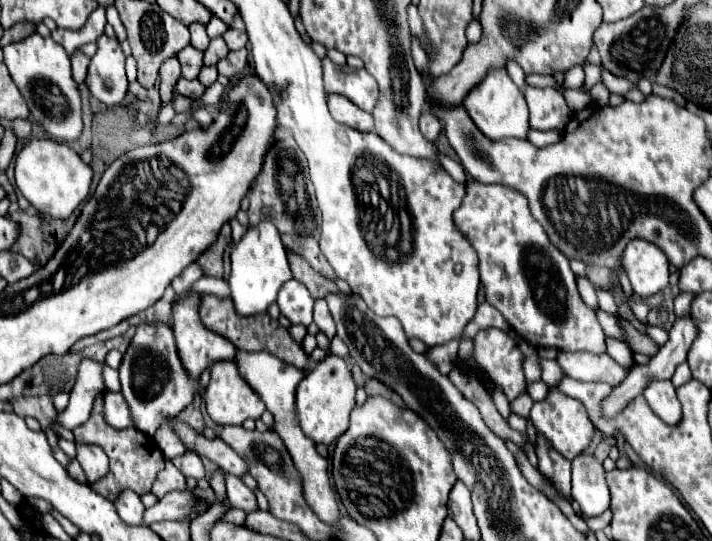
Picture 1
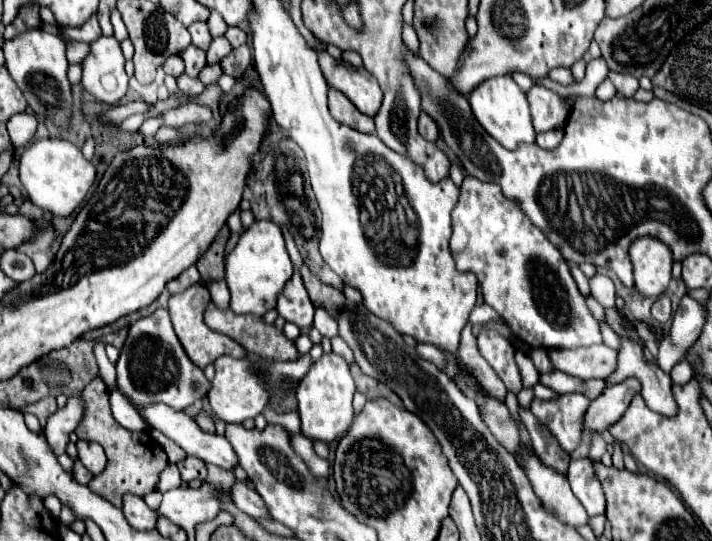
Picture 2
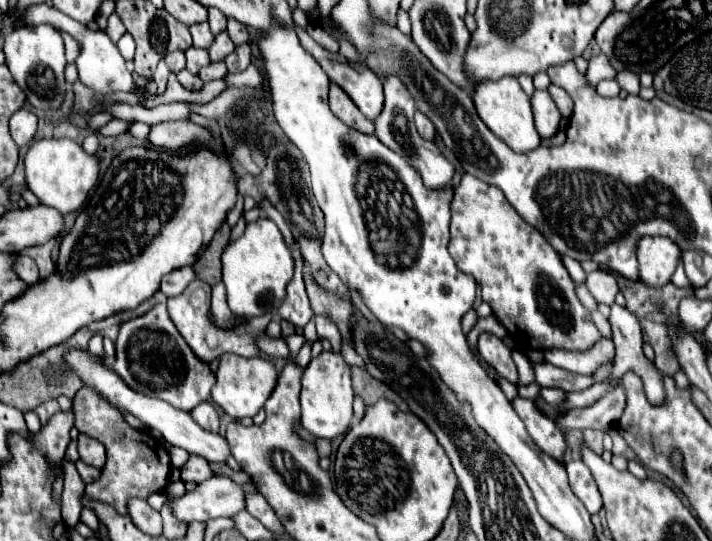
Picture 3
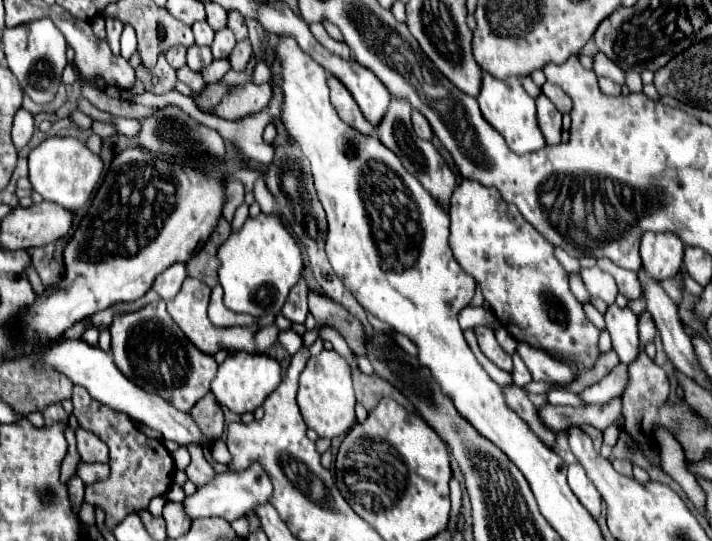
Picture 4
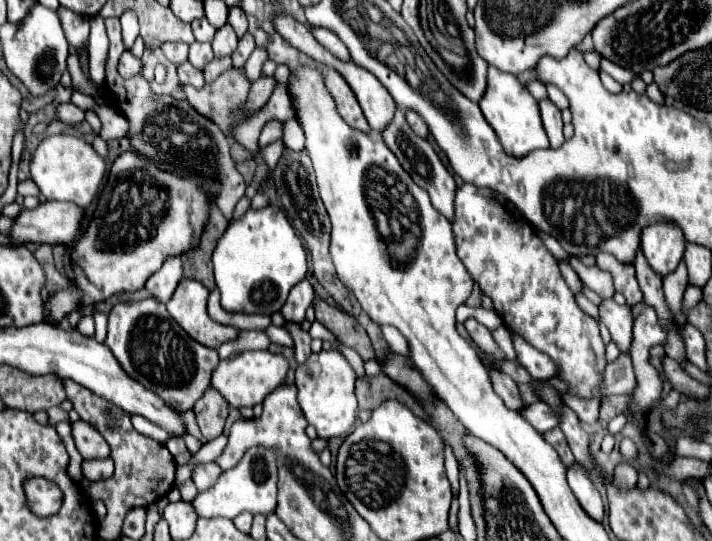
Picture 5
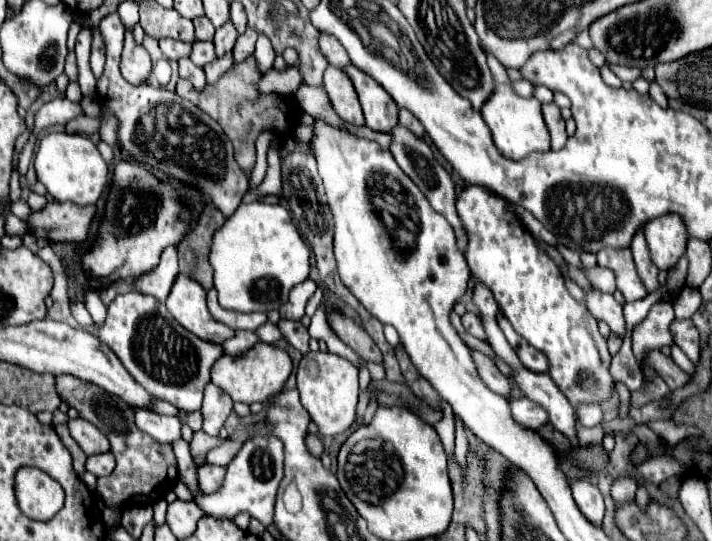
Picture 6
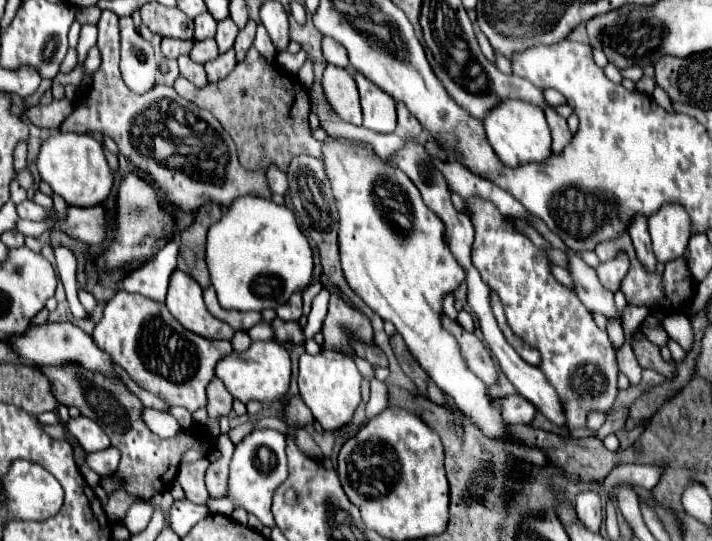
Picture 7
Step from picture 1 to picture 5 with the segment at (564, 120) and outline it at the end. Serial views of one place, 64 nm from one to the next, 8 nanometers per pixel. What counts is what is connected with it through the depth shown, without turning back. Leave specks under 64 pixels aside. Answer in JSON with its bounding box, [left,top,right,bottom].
[540,100,564,148]

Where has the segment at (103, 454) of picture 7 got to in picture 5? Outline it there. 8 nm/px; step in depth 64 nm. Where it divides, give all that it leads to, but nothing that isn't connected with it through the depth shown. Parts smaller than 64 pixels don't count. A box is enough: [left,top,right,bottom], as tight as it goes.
[82,458,114,482]

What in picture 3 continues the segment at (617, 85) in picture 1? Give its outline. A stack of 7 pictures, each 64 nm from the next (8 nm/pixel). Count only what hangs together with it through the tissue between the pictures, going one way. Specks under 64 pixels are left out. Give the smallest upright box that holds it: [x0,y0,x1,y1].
[616,70,640,94]

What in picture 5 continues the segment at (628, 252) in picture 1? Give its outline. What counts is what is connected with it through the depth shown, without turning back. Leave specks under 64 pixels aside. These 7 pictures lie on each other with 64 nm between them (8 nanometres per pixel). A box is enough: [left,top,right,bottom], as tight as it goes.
[642,222,686,276]

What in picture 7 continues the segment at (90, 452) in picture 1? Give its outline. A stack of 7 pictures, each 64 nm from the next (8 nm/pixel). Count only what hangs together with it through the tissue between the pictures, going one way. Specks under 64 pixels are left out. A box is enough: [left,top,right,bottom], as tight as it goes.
[68,416,110,452]

